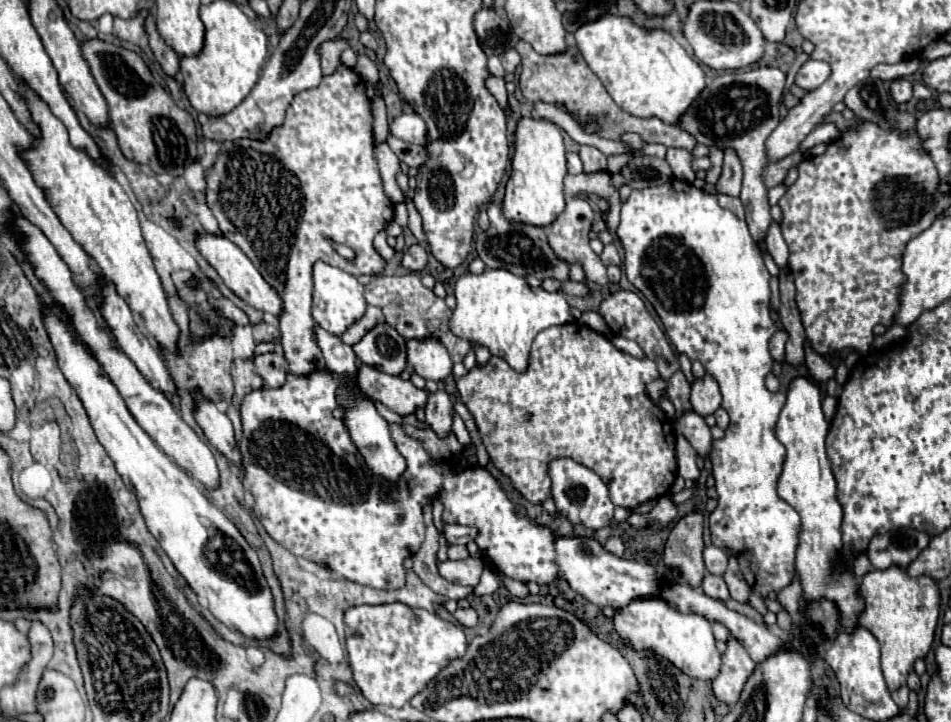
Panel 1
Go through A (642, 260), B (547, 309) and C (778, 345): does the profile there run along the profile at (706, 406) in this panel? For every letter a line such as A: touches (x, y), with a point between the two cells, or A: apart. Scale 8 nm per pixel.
A: touches (718, 386)
B: apart
C: apart

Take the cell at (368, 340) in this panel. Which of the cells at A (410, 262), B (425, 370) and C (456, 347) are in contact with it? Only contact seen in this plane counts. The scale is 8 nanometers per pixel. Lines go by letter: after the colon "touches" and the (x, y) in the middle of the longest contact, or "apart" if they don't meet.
A: apart
B: touches (406, 352)
C: touches (395, 329)

